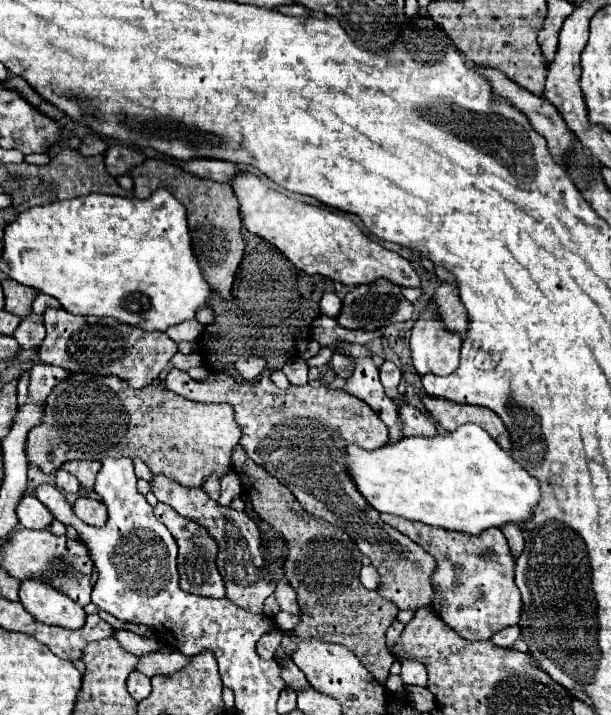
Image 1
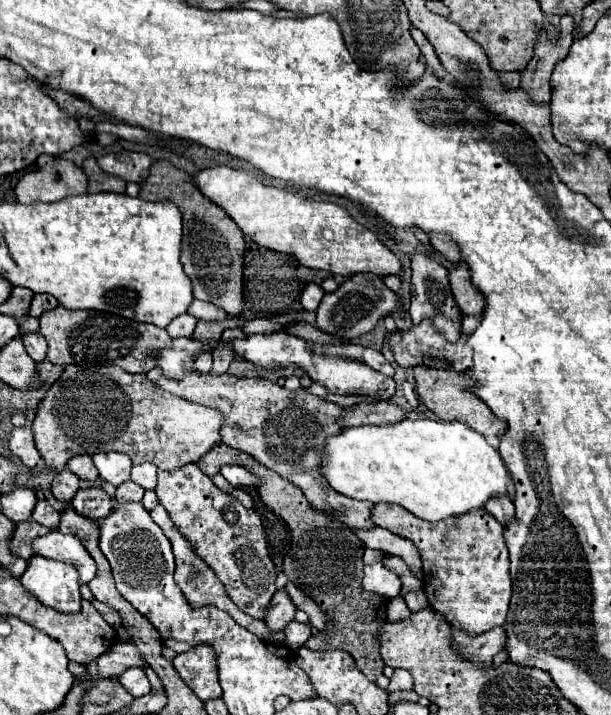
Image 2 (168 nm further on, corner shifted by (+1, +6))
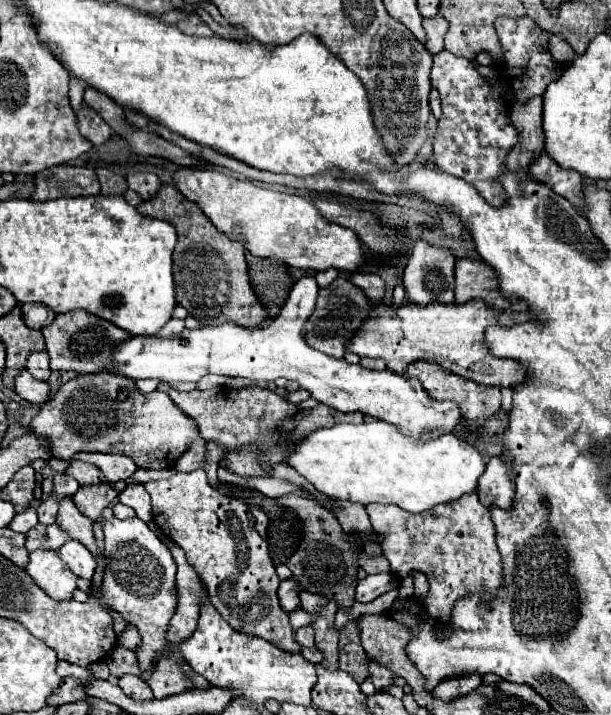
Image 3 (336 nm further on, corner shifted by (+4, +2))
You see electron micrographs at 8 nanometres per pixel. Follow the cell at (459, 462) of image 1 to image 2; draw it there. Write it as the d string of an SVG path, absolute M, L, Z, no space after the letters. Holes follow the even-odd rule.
M401 420L385 426L347 426L341 434L327 438L321 458L321 474L325 480L341 492L343 496L355 500L391 502L399 504L417 518L427 522L439 522L447 516L459 516L477 508L497 494L513 496L511 474L507 472L499 452L475 430L463 422L443 422L443 420Z

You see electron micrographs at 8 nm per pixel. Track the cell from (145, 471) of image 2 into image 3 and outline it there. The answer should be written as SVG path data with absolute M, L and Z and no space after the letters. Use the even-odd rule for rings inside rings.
M128 484L128 486L120 492L118 500L120 500L122 504L134 508L134 510L136 510L136 516L138 516L140 520L144 520L144 522L150 522L150 520L152 520L150 496L148 496L144 484Z

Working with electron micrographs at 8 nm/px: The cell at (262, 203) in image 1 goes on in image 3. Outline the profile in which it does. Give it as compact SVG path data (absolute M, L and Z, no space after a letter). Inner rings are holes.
M182 168L174 174L176 188L204 210L204 214L228 238L238 240L248 252L262 258L278 258L294 268L324 272L336 268L340 272L354 272L364 264L362 242L350 228L332 224L320 216L314 202L254 186L248 180L236 180L220 172Z

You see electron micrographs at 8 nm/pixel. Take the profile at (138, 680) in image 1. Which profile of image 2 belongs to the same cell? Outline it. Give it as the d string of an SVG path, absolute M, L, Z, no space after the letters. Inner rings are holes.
M139 666L125 670L125 672L119 676L119 682L121 682L123 688L125 688L131 696L135 696L135 698L137 698L137 696L145 696L145 694L151 690L149 680L147 680L145 672L143 672Z

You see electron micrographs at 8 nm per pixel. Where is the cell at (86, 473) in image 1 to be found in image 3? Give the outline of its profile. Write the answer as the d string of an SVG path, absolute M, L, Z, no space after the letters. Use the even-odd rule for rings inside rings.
M72 460L70 466L66 468L66 474L72 476L72 478L76 478L80 486L92 486L92 484L104 482L104 474L96 466L92 466L88 462Z

